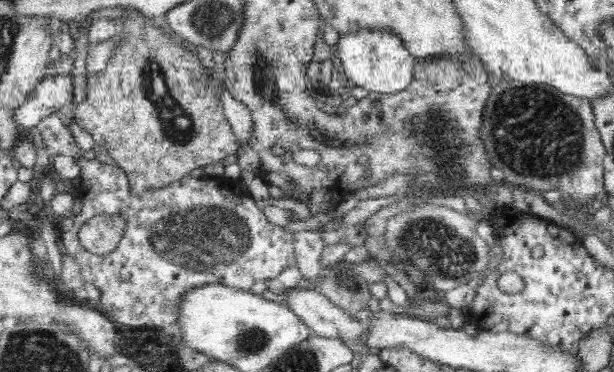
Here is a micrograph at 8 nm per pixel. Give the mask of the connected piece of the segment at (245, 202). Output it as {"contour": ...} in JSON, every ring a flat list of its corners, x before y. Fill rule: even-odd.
{"contour":[[57,113,43,119,37,125,37,131,51,159,66,156,73,158,79,166,82,182,77,188,77,196,83,206,73,217,74,226,60,232,60,245,78,263,84,281,93,283,99,289,102,311,112,321,133,328,154,326,173,335,175,339,181,338,179,315,182,312,183,297,187,293,215,284,250,291,256,281,277,278,283,269,296,265,292,233,269,223,263,210,257,208,255,200,242,186,241,179,232,180,225,175,211,176,205,173,200,178,189,175,172,181,169,185,135,192,125,170,109,160,83,157,85,151,79,148,79,143,71,134,71,128,63,123],[95,215,118,215,124,221,123,235,111,253,95,254,87,250,79,240,81,226]]}

